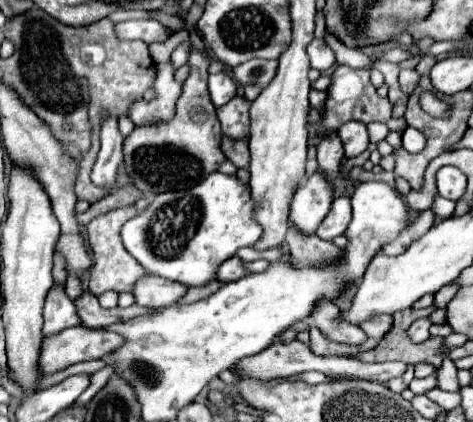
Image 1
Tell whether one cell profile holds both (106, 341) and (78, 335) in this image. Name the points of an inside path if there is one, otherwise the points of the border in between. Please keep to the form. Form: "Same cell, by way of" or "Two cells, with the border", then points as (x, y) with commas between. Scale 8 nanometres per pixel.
Same cell, by way of (104, 347)

